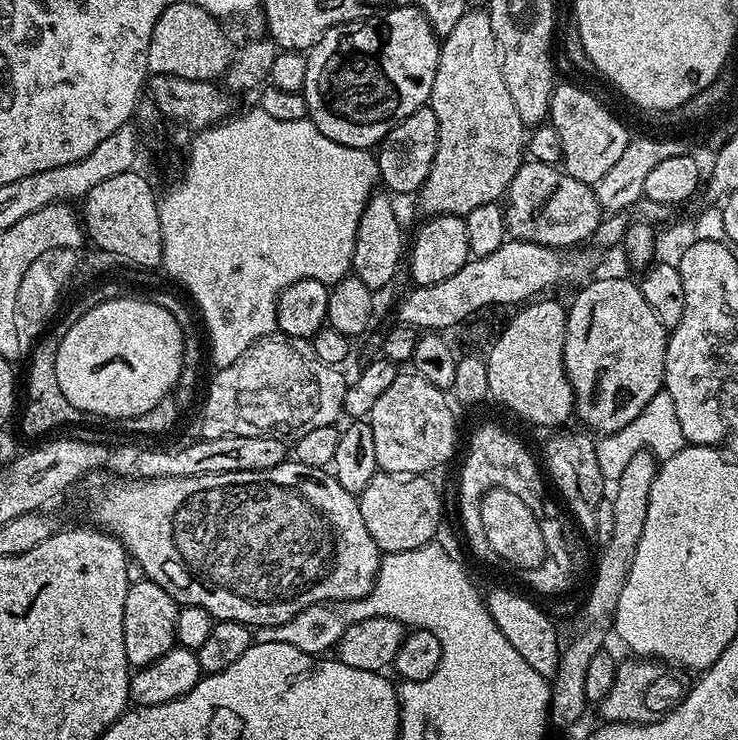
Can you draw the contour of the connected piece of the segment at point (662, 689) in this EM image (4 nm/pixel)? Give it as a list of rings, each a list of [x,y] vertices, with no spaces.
[[[655,658],[621,659],[616,666],[614,686],[604,700],[599,701],[600,720],[609,724],[652,724],[660,720],[671,708],[675,708],[686,695],[686,683],[680,676],[676,676],[677,669]]]

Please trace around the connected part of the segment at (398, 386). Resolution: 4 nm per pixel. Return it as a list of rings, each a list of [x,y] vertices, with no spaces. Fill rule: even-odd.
[[[414,370],[404,371],[396,375],[394,382],[390,382],[386,394],[382,394],[378,402],[374,402],[370,423],[374,430],[374,450],[378,457],[377,469],[382,472],[394,472],[398,476],[418,476],[431,473],[431,468],[442,467],[455,454],[456,420],[452,417],[453,405],[445,392],[438,390],[438,386],[430,386],[430,382],[426,382],[426,378],[422,378]]]

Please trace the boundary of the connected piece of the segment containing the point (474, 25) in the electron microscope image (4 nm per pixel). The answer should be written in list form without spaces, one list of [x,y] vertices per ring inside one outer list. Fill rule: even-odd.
[[[469,10],[466,14],[462,14],[462,18],[454,25],[454,30],[450,30],[450,34],[443,36],[440,45],[440,57],[438,58],[438,70],[434,74],[430,106],[434,110],[434,118],[438,118],[438,150],[434,150],[434,166],[430,166],[430,174],[418,193],[420,208],[425,212],[423,215],[428,218],[434,216],[466,217],[470,214],[470,210],[474,210],[478,206],[497,203],[507,193],[514,174],[520,169],[520,165],[525,159],[526,126],[522,122],[522,118],[518,118],[518,110],[514,110],[514,98],[510,98],[510,90],[506,90],[506,78],[502,78],[500,47],[496,41],[494,26],[490,26],[487,11],[480,10],[480,12],[476,12],[476,10]]]

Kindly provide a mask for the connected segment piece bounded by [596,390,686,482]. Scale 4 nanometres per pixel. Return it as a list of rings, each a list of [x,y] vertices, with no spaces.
[[[661,390],[654,394],[654,398],[646,403],[646,408],[628,426],[622,430],[608,435],[601,435],[596,440],[596,453],[598,454],[598,470],[602,470],[605,481],[615,482],[622,470],[626,470],[630,458],[642,451],[649,451],[657,461],[663,462],[670,459],[678,450],[686,447],[686,441],[682,434],[682,426],[678,426],[678,413],[674,410],[674,398]]]

